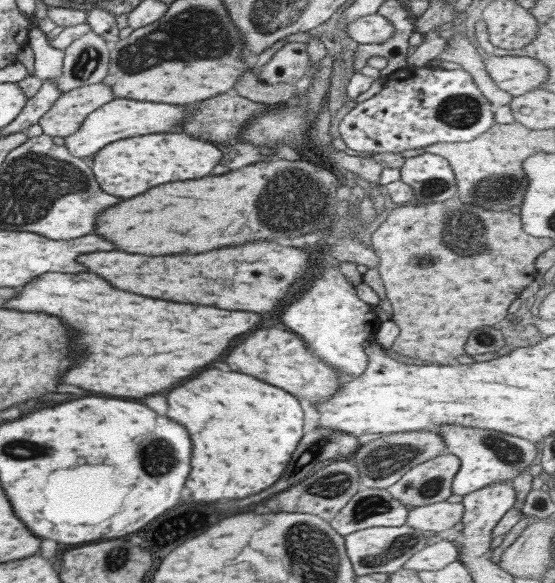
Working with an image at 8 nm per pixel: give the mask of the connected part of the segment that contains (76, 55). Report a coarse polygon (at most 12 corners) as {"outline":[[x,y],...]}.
{"outline":[[94,31],[63,51],[62,93],[100,83],[111,44]]}

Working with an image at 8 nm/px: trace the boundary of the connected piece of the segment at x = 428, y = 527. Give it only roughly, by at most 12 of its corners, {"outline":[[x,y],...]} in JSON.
{"outline":[[462,503],[411,507],[406,525],[440,533],[458,524]]}

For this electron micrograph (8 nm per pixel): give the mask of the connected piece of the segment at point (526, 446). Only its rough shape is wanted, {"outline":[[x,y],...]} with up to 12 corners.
{"outline":[[440,425],[461,462],[452,483],[464,497],[528,473],[537,446],[518,436]]}

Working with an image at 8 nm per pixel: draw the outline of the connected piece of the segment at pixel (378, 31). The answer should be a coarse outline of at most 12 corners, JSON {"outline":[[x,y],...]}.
{"outline":[[377,12],[347,25],[361,44],[386,43],[395,26]]}

